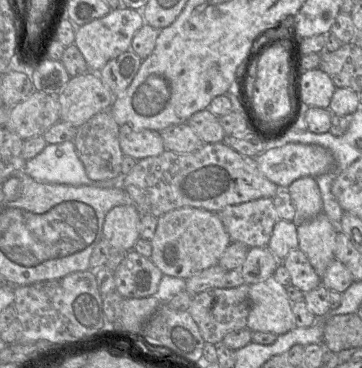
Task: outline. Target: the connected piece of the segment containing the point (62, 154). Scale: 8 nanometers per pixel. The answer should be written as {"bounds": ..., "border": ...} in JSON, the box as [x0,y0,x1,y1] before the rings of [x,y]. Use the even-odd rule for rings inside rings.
{"bounds":[23,141,120,188],"border":[[[73,141],[47,143],[39,154],[26,161],[23,171],[39,182],[53,184],[111,188],[120,183],[120,179],[91,180],[77,155]]]}

